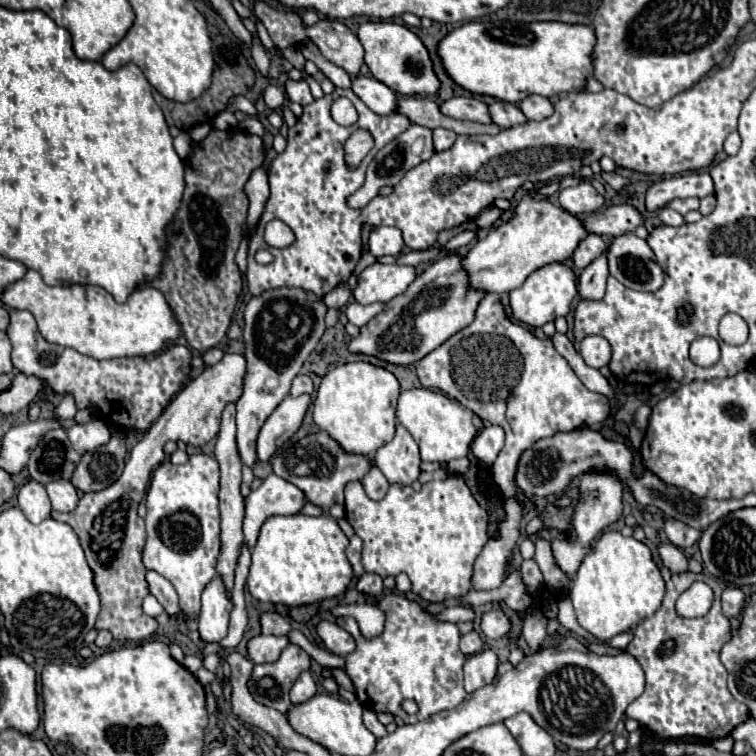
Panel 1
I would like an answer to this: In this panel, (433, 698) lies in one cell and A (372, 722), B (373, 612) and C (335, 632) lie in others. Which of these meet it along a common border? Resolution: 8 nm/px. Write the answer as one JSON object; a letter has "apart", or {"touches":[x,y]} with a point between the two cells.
{"A":{"touches":[370,709]},"B":{"touches":[359,626]},"C":{"touches":[349,633]}}

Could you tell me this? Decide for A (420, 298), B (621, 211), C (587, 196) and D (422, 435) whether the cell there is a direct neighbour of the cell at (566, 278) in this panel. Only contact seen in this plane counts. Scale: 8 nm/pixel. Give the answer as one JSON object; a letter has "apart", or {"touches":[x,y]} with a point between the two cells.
{"A":"apart","B":"apart","C":"apart","D":"apart"}

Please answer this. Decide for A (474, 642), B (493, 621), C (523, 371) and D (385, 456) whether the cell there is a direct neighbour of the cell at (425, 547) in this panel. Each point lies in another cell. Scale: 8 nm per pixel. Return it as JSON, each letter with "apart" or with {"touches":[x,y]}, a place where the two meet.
{"A":"apart","B":"apart","C":{"touches":[474,562]},"D":{"touches":[401,484]}}

